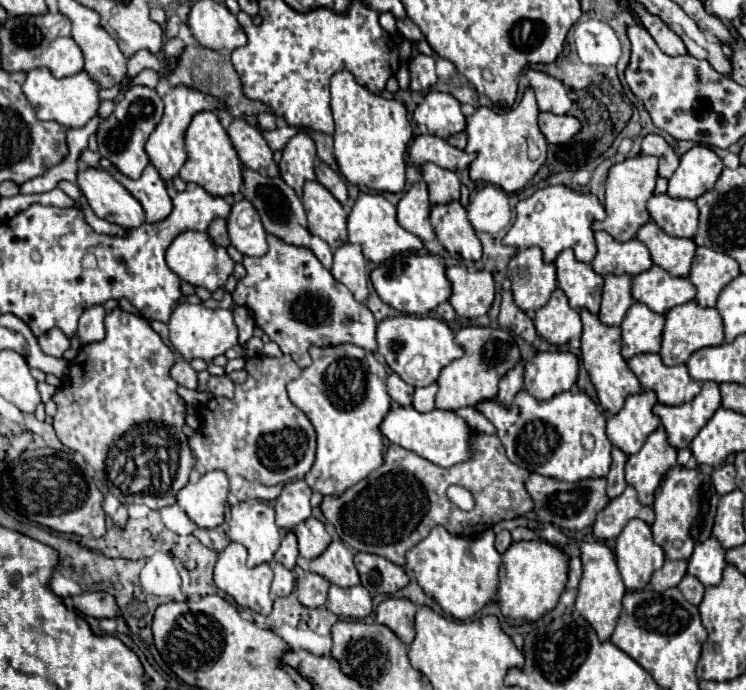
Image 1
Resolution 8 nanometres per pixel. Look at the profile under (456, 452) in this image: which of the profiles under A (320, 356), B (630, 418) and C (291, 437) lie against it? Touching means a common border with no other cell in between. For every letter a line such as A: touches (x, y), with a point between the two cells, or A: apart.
A: touches (382, 421)
B: apart
C: apart

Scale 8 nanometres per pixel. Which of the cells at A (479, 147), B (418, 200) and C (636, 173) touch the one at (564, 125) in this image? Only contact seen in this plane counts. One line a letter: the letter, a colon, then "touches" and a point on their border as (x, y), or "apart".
A: touches (540, 130)
B: apart
C: apart

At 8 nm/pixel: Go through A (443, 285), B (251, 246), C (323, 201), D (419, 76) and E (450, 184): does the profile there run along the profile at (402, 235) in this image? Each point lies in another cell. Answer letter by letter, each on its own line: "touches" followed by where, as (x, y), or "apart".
A: touches (396, 254)
B: apart
C: touches (346, 228)
D: apart
E: apart

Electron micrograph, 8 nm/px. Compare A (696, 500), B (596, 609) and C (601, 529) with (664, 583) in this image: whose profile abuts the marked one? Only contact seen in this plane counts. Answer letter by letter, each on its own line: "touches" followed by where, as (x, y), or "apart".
A: touches (676, 559)
B: apart
C: apart

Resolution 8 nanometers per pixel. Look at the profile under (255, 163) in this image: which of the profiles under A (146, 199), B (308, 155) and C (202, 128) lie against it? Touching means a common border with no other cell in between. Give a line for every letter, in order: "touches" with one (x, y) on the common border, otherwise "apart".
A: apart
B: touches (278, 169)
C: touches (234, 147)

